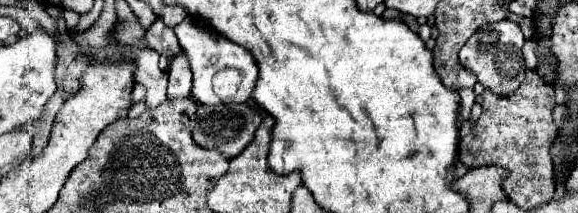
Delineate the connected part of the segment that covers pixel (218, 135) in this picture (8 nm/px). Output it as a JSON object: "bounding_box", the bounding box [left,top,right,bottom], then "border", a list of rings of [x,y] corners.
{"bounding_box":[193,104,261,158],"border":[[[217,104],[217,106],[199,106],[197,126],[193,130],[193,140],[203,148],[213,148],[225,154],[227,158],[237,156],[251,140],[261,124],[261,114],[249,104]]]}

